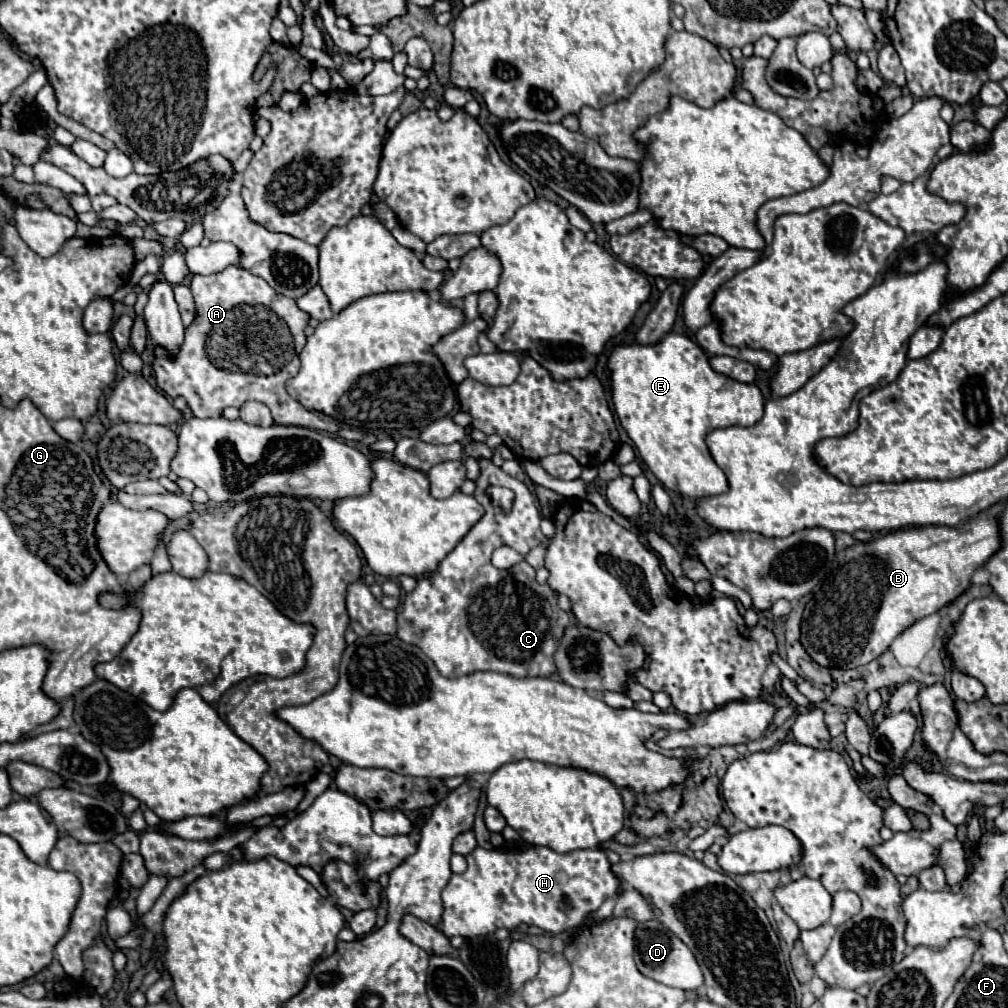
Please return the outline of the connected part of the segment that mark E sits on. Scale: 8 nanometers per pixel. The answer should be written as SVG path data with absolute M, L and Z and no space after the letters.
M668 333L660 343L650 347L620 345L612 351L608 367L612 371L612 401L620 423L658 481L662 481L662 485L670 491L692 501L726 493L728 479L712 459L706 447L706 435L720 427L752 427L758 423L764 413L764 397L760 389L756 385L746 385L712 371L708 365L708 355L694 341L678 333Z

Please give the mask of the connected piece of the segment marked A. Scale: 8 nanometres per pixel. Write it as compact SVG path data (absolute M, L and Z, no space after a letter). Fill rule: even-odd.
M228 267L208 277L194 275L190 289L196 301L196 321L186 329L184 345L176 359L168 359L164 349L156 349L154 375L168 397L184 397L196 417L220 417L230 405L262 401L278 425L298 425L330 435L338 431L332 419L308 411L286 393L284 383L298 373L304 327L310 321L310 315L300 311L294 299L282 297L264 279L242 267ZM290 323L300 323L300 331L292 331ZM294 333L300 333L302 339L294 339Z

